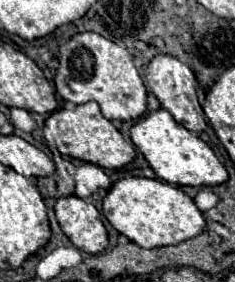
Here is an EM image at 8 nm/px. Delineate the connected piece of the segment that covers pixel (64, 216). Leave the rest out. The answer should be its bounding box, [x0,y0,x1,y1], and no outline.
[55,195,107,253]

